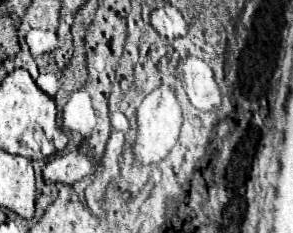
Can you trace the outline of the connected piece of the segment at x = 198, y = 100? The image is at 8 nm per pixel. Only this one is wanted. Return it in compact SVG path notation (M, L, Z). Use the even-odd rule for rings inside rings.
M187 57L179 63L179 75L189 101L201 111L215 111L221 105L221 91L213 77L213 69L197 59Z

